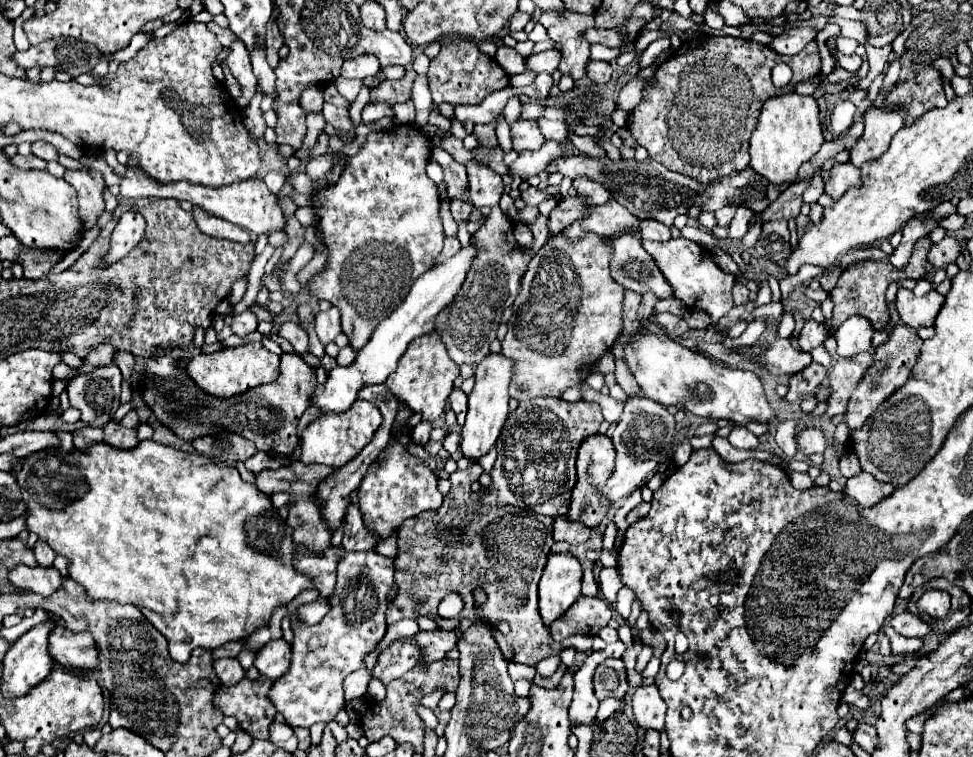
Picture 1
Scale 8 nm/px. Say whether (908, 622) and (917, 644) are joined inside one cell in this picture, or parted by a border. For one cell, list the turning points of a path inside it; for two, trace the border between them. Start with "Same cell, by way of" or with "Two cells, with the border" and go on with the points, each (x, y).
Two cells, with the border (888, 626), (890, 628), (893, 628), (899, 635), (902, 635), (903, 637), (924, 639)

